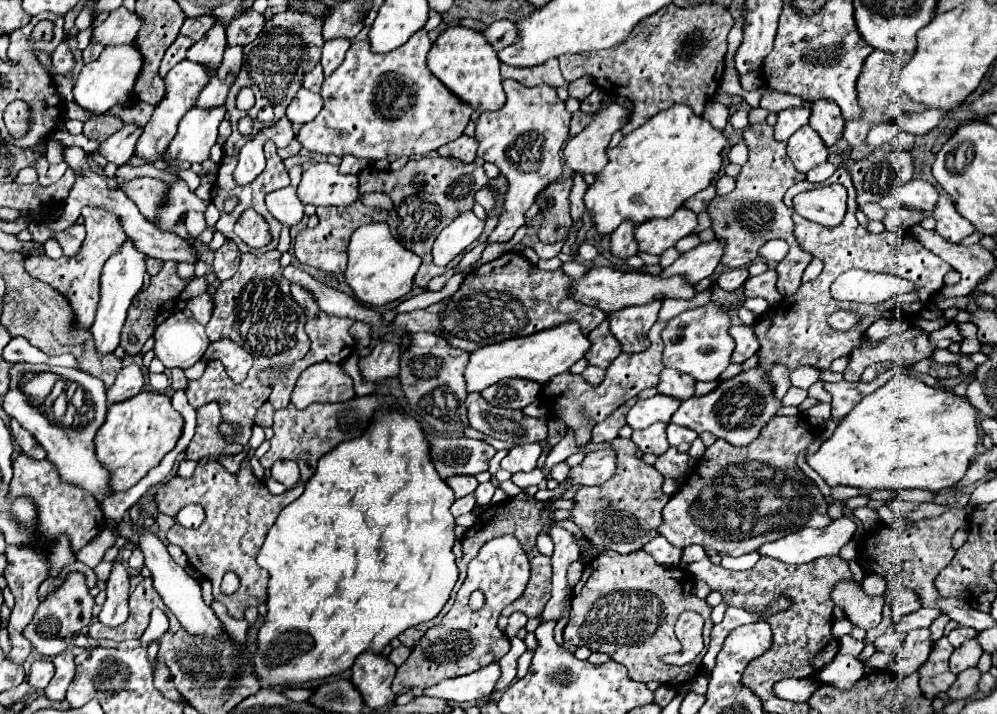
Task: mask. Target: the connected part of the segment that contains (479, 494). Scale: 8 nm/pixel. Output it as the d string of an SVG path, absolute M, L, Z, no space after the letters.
M488 481L488 483L480 483L480 485L478 485L478 489L474 491L478 505L480 505L480 507L488 505L488 503L490 503L490 499L492 499L492 495L494 495L494 491L496 491L496 487L494 487L494 483L492 483L492 481Z

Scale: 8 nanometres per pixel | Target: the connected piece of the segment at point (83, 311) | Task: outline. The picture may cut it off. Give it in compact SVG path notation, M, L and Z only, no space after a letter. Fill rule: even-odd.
M84 207L82 209L82 217L84 217L84 227L88 229L88 235L78 251L78 255L74 257L66 257L62 255L60 259L50 259L46 255L28 255L24 261L26 271L40 279L42 283L54 287L58 293L66 295L70 309L74 311L74 323L76 327L88 329L94 323L94 315L96 315L96 307L98 307L98 299L100 299L100 273L102 267L106 263L106 259L118 251L118 247L122 247L122 243L126 241L126 235L118 223L118 219L108 213L106 209L100 207ZM124 235L124 237L122 237Z

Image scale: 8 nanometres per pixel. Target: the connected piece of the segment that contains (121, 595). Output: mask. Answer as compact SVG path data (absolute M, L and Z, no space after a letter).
M114 561L114 569L108 579L108 599L98 615L98 621L106 627L118 627L128 619L128 571L120 561Z

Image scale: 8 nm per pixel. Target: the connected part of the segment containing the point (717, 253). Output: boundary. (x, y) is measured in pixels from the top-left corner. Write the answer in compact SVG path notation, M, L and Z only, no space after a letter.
M714 239L712 243L702 243L700 247L684 253L676 263L672 263L670 267L666 267L662 271L662 277L686 277L686 281L690 285L696 285L698 281L710 277L716 269L716 265L720 263L724 251L724 243Z

